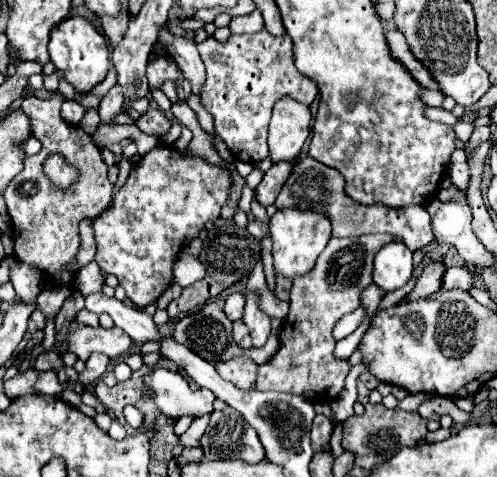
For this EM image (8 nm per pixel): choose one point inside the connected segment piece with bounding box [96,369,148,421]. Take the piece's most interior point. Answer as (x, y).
(130, 392)

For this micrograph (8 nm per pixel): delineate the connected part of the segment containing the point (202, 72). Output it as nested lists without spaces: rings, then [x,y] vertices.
[[[164,25],[160,27],[160,41],[164,41],[168,45],[172,57],[176,59],[176,63],[178,63],[182,75],[184,75],[184,79],[192,87],[192,95],[200,97],[202,87],[206,83],[206,67],[200,59],[200,53],[198,53],[196,45],[186,37],[176,37]]]

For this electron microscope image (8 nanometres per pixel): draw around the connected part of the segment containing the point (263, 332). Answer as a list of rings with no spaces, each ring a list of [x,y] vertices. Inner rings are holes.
[[[246,295],[246,311],[242,321],[246,323],[250,337],[252,337],[252,347],[264,347],[270,335],[270,319],[258,309],[258,295]]]

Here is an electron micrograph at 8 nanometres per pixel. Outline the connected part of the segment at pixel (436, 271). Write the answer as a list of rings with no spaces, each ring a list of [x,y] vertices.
[[[432,261],[430,265],[426,265],[426,269],[422,271],[414,291],[406,297],[406,299],[416,299],[416,297],[428,297],[434,291],[438,291],[442,287],[442,277],[444,277],[444,263],[442,261]]]

